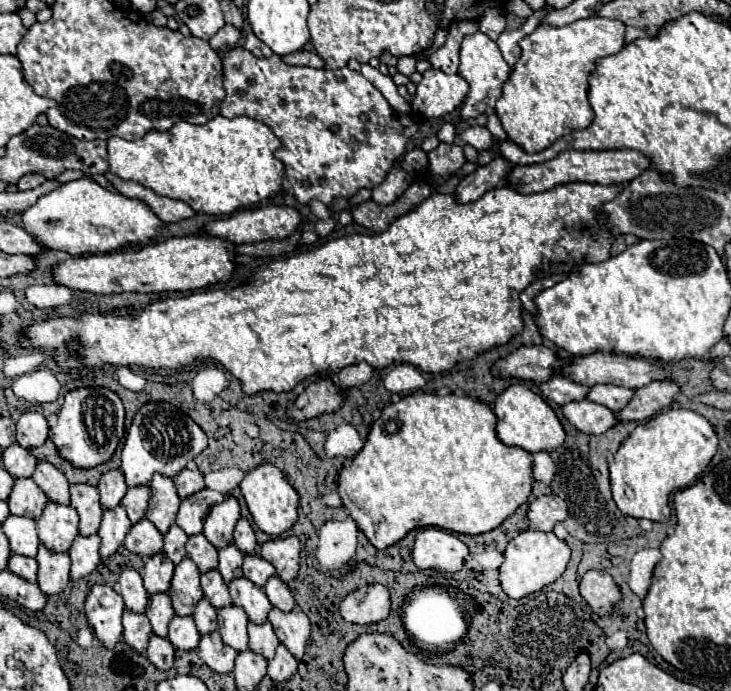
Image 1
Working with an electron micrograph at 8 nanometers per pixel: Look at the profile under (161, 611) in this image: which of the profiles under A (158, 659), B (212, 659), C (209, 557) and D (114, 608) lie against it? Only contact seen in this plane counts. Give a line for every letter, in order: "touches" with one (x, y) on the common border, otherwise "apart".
A: touches (159, 635)
B: apart
C: apart
D: apart

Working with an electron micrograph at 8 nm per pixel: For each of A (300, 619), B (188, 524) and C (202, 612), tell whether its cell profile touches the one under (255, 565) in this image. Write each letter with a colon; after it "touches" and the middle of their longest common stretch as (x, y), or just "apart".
A: apart
B: apart
C: apart

